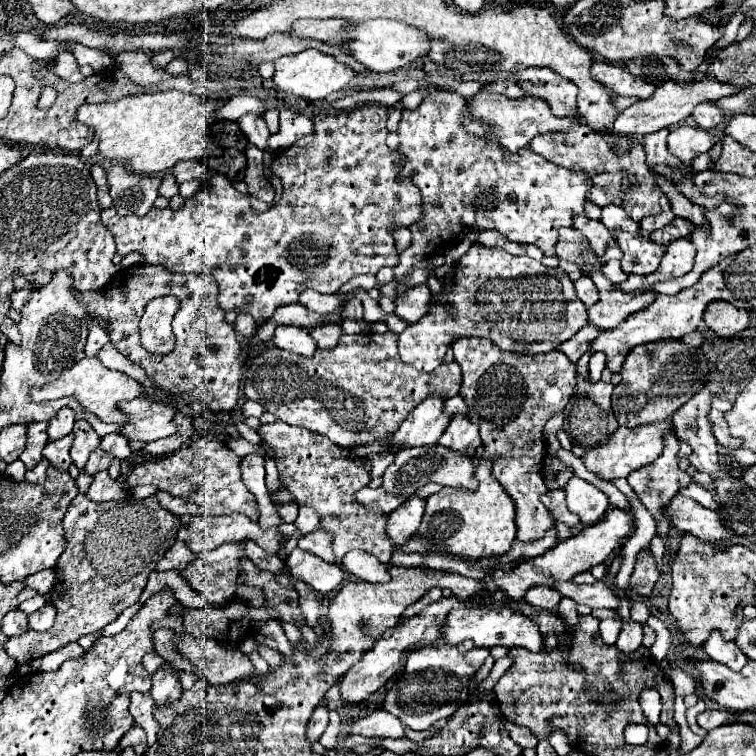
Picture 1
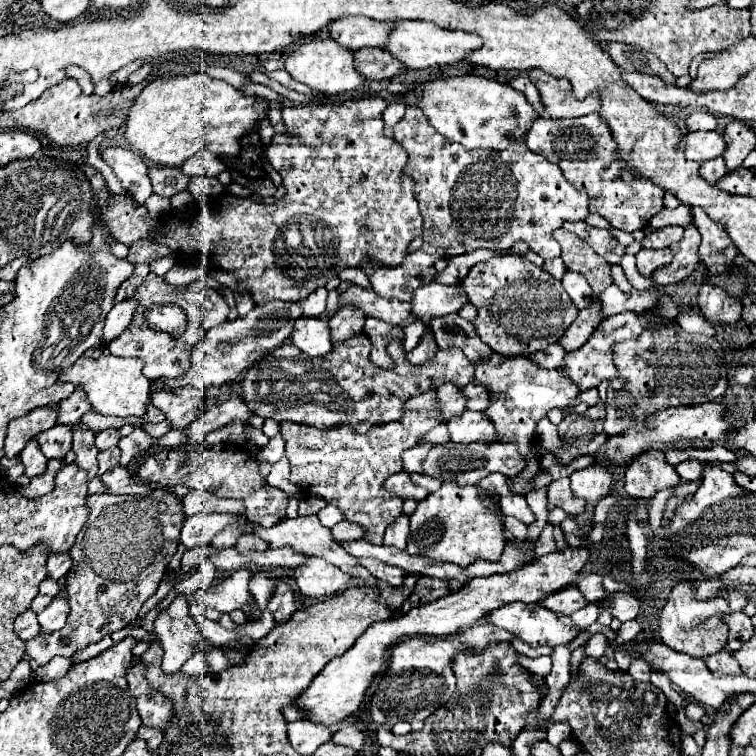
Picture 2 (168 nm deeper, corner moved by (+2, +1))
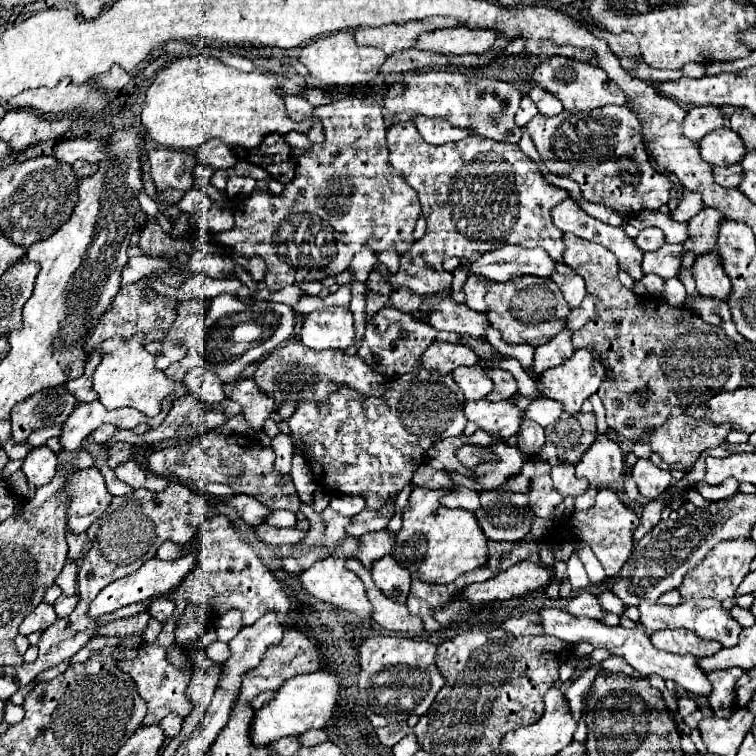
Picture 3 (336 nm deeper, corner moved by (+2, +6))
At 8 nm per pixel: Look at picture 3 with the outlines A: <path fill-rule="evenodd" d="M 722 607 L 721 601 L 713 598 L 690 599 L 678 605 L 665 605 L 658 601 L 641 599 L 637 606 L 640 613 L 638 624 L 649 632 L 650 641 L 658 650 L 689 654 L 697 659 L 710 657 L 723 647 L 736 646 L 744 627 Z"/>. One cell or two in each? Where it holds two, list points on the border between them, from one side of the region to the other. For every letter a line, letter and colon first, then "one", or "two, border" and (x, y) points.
A: two, border (650, 634), (666, 628), (684, 628), (691, 630), (700, 638), (713, 639), (722, 647)

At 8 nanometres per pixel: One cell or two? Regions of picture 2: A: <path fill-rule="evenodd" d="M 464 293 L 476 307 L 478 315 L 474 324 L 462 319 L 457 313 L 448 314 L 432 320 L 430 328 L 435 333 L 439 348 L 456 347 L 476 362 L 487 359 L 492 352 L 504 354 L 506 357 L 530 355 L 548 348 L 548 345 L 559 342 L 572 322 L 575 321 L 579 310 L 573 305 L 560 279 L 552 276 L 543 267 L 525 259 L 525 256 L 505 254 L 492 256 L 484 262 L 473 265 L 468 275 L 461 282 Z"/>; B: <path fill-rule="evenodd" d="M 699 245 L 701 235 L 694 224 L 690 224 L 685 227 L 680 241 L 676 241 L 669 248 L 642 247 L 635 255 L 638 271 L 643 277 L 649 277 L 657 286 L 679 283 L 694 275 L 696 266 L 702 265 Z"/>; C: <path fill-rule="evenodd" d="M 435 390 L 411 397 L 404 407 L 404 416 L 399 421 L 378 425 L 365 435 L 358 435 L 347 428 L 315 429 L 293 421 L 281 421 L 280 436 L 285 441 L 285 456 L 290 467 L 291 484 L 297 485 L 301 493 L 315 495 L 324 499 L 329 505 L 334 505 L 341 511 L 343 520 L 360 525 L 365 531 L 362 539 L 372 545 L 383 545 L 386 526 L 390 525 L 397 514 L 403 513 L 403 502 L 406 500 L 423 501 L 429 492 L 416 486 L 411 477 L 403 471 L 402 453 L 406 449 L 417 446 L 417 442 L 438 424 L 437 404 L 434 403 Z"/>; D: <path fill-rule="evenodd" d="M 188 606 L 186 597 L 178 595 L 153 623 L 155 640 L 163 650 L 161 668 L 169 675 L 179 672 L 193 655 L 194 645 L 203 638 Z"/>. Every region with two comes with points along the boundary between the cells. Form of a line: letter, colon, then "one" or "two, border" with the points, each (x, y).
A: two, border (473, 324), (472, 329), (474, 332), (493, 351)
B: two, border (669, 248), (672, 253), (671, 260), (656, 268), (649, 275), (650, 277)
C: two, border (402, 471), (392, 474), (380, 486), (383, 491), (396, 495), (402, 502)
D: one

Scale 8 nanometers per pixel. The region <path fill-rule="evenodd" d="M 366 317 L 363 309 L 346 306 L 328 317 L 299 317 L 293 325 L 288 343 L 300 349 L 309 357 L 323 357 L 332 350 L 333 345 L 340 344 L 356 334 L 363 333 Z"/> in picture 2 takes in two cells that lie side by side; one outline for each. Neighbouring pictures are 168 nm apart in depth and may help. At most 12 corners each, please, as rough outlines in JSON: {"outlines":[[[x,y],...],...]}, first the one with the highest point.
{"outlines":[[[346,306],[326,317],[333,345],[363,333],[363,309]],[[299,317],[289,344],[309,357],[332,350],[326,317]]]}

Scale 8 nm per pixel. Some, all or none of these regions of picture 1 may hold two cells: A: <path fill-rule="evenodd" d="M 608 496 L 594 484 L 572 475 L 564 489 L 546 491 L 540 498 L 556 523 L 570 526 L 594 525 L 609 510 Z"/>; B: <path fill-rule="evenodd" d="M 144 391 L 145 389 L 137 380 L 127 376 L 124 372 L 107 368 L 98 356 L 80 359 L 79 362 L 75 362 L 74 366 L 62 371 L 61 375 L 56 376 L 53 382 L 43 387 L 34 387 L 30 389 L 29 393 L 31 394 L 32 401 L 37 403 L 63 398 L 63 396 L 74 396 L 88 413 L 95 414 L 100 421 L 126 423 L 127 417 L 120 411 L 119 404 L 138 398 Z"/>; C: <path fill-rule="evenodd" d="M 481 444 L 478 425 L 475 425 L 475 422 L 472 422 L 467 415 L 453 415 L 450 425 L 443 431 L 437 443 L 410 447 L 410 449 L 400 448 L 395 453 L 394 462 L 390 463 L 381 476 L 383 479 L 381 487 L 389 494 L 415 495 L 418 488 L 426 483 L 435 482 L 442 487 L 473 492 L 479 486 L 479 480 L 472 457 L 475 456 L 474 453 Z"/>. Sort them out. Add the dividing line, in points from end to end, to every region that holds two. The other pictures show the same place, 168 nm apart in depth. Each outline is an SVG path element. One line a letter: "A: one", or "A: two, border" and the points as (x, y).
A: two, border (564, 489), (566, 505), (578, 517), (580, 525)
B: one
C: two, border (437, 443), (454, 450), (471, 457)

